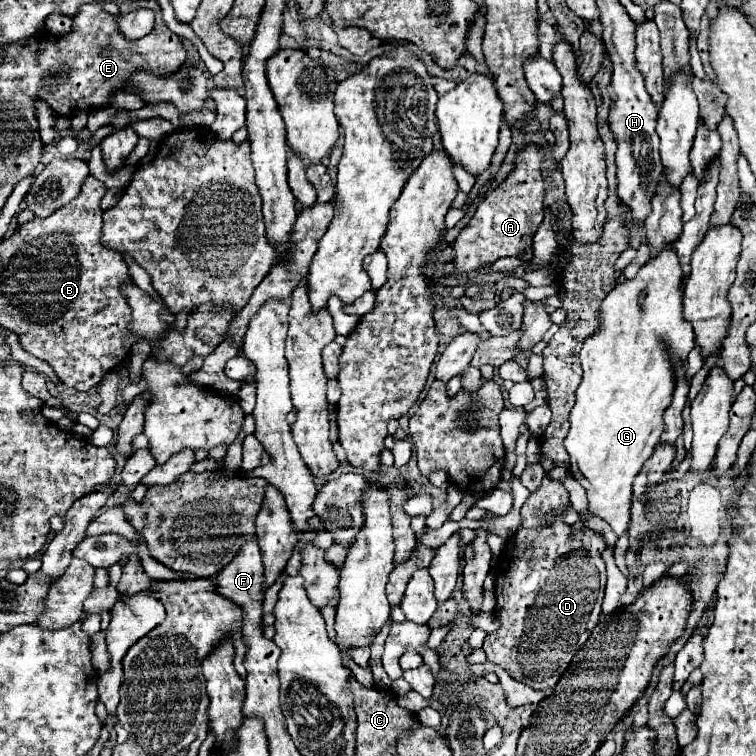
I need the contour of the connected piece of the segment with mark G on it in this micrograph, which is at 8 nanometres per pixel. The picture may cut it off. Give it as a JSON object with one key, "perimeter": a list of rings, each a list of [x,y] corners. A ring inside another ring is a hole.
{"perimeter":[[[672,249],[662,251],[658,259],[648,261],[634,279],[618,283],[602,301],[598,321],[602,323],[602,329],[594,337],[586,339],[580,351],[584,377],[576,391],[576,405],[570,411],[570,431],[564,439],[564,447],[570,455],[572,477],[586,489],[588,511],[580,513],[580,519],[588,521],[588,515],[600,517],[610,523],[618,535],[622,535],[630,523],[632,481],[640,473],[644,461],[652,455],[654,445],[660,441],[664,427],[662,415],[674,393],[672,355],[684,363],[688,353],[694,349],[692,327],[682,319],[682,271],[676,253]],[[642,289],[646,289],[646,299],[640,307],[638,297]]]}

